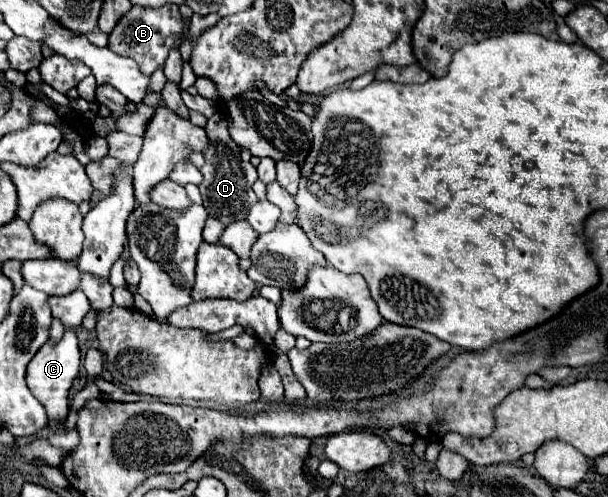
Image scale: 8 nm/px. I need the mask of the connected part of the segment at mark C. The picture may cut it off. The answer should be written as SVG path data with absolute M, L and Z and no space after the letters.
M66 331L62 341L58 345L42 345L38 355L28 363L28 373L26 373L26 383L32 395L44 403L44 409L48 411L50 423L58 423L66 419L68 415L68 391L72 387L72 381L76 379L80 369L80 349L78 349L78 339L74 331Z

